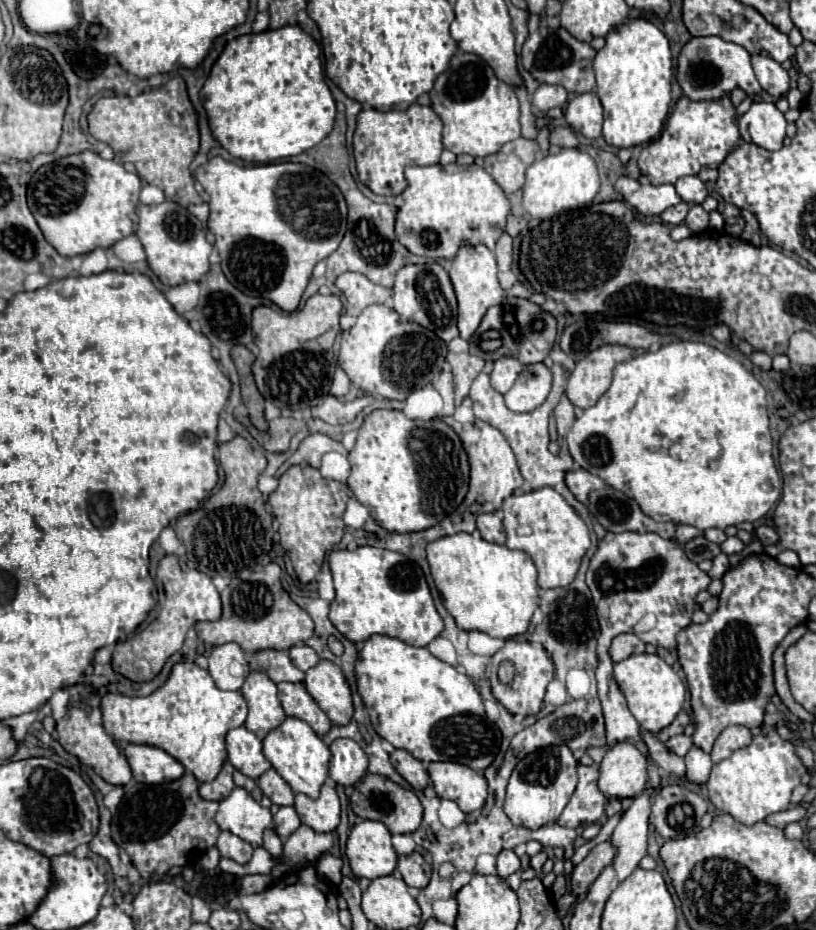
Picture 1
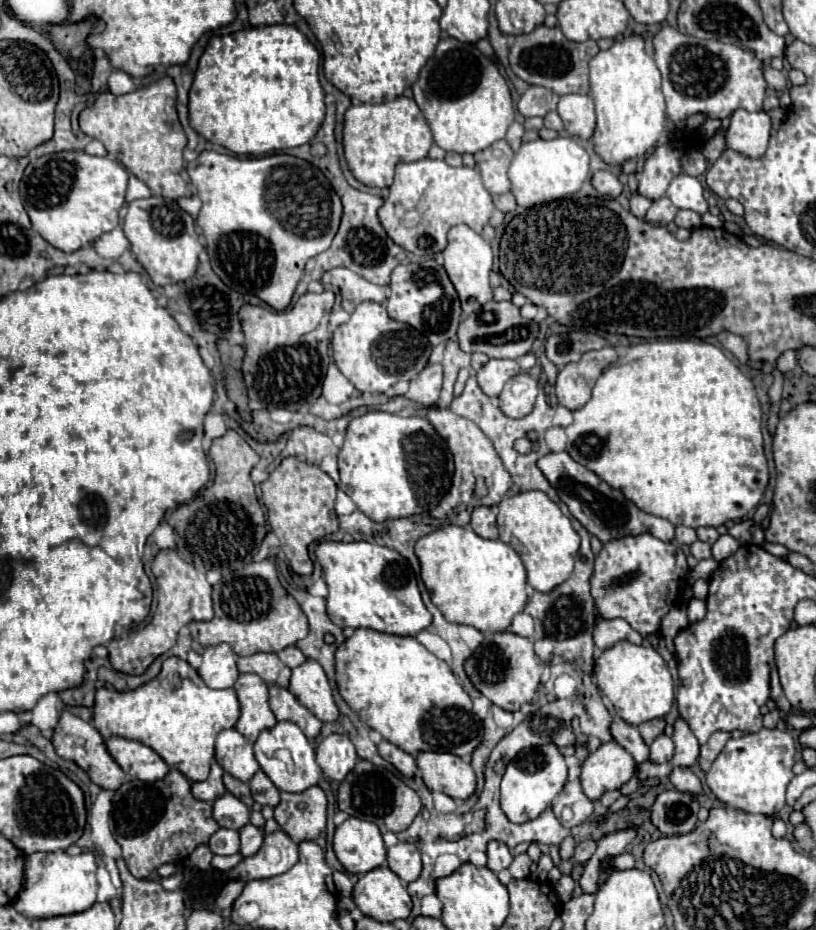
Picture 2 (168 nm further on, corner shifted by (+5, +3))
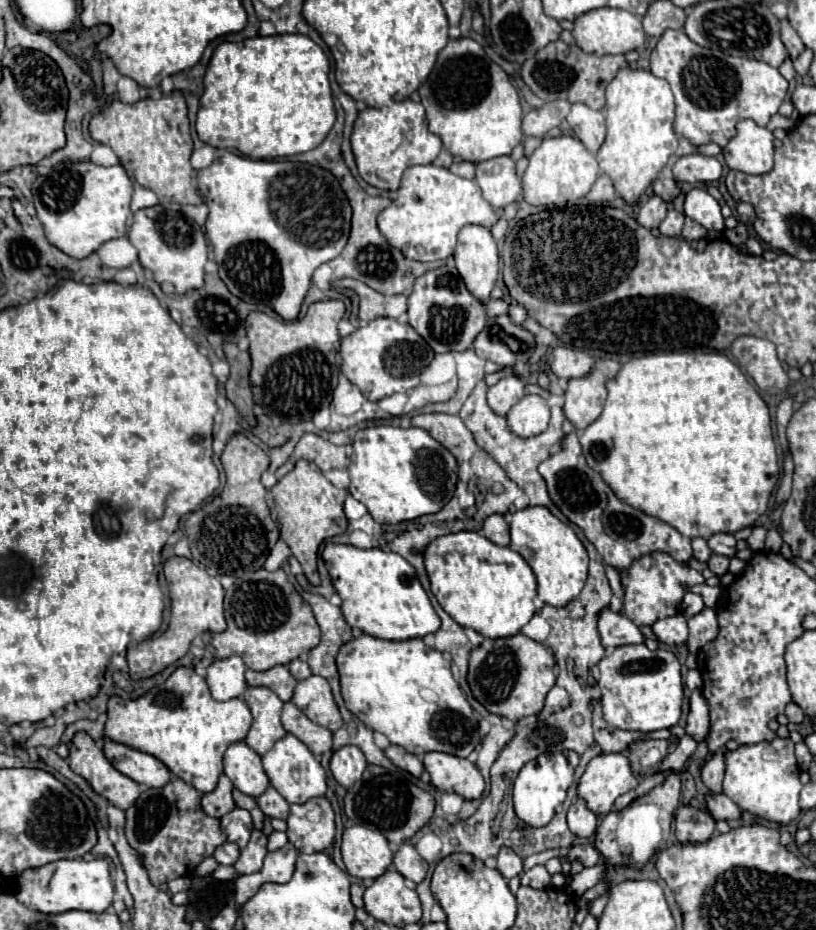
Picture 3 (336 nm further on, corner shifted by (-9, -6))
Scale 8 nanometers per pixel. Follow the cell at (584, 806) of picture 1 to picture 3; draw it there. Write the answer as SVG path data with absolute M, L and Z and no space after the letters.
M577 800L567 812L567 824L575 836L589 838L597 830L597 816L591 810L587 810L587 806L583 806L583 800Z

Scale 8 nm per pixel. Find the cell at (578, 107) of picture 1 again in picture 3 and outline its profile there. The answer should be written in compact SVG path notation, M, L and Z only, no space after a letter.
M573 104L567 114L567 122L571 124L575 136L587 146L591 154L597 154L605 140L605 116L599 110L593 110L585 104Z

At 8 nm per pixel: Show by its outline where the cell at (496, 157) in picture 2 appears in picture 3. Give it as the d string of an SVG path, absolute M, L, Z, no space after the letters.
M509 156L479 162L475 182L493 208L505 208L521 198L521 182L515 174L515 162Z

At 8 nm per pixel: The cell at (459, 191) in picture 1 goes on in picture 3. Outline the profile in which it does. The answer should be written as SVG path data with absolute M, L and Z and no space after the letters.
M427 164L405 170L397 198L377 216L377 228L405 258L429 262L453 256L457 232L463 226L481 224L491 228L497 220L495 208L479 194L479 186L475 186L473 180L455 176L447 168Z

